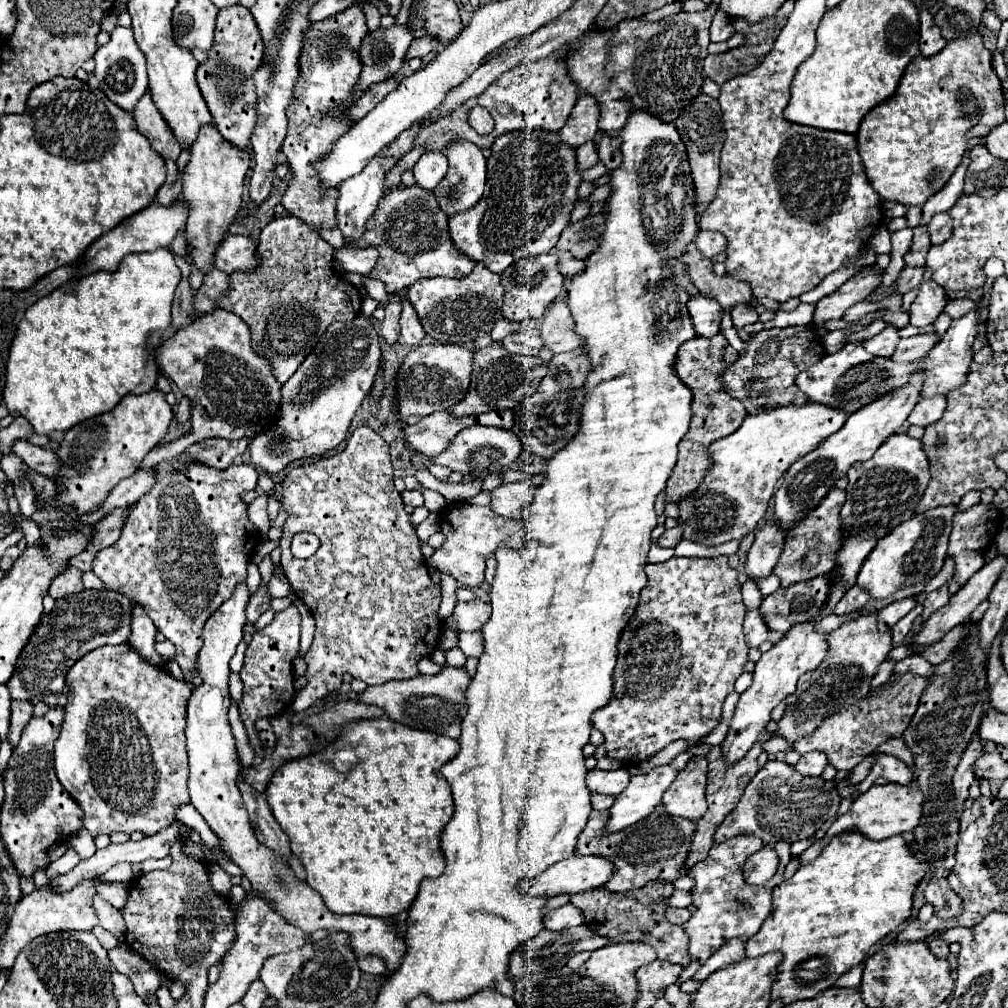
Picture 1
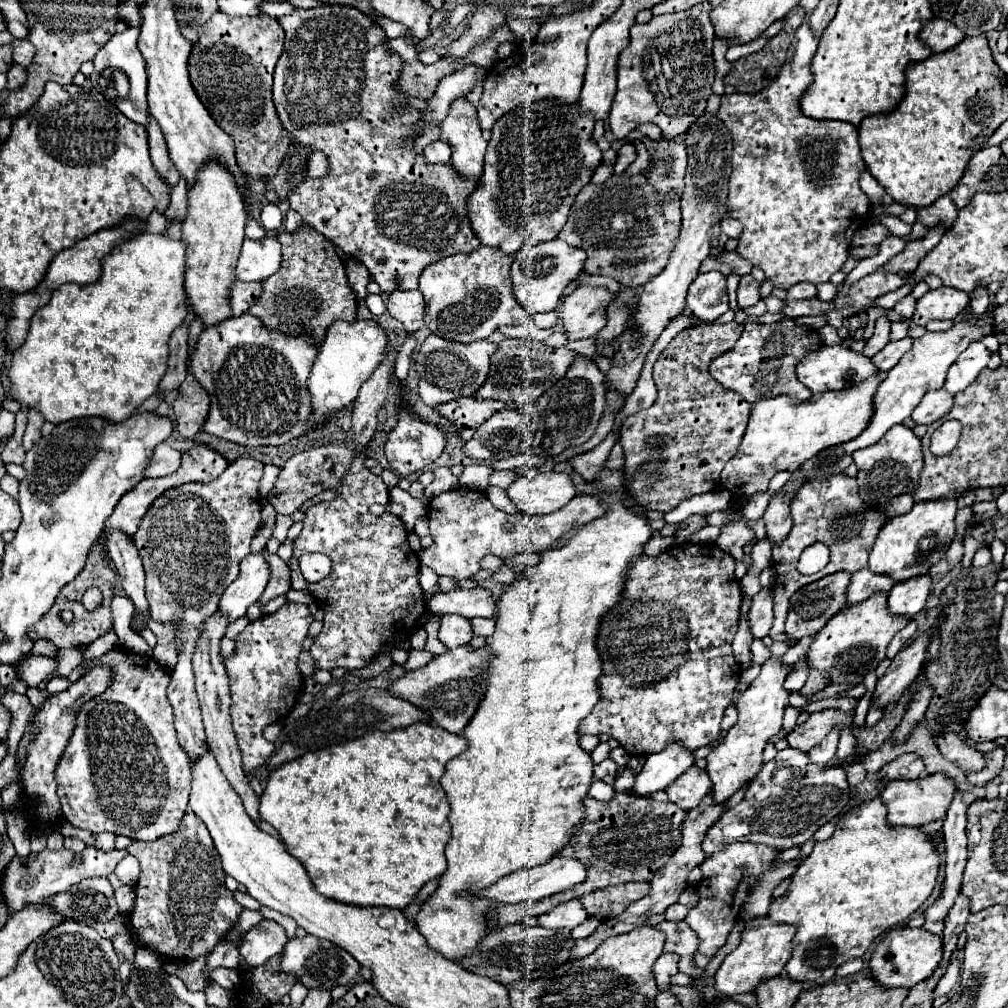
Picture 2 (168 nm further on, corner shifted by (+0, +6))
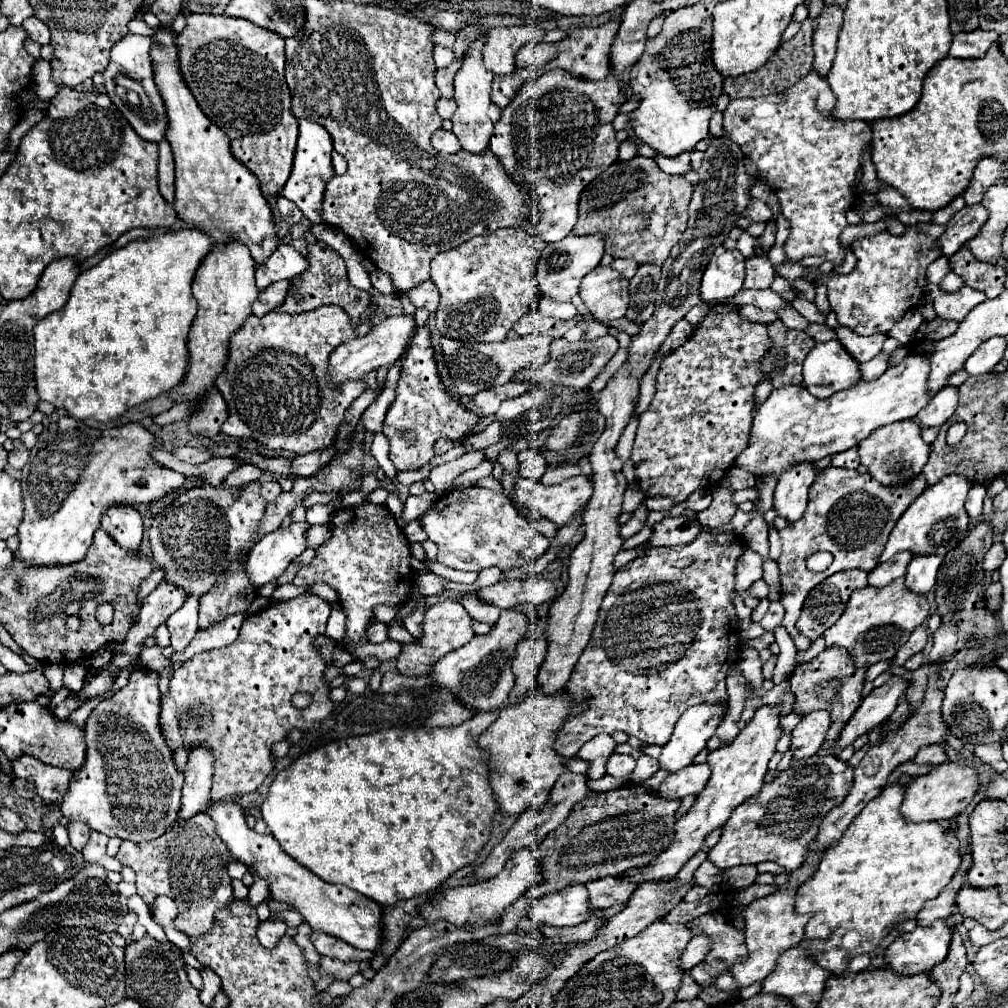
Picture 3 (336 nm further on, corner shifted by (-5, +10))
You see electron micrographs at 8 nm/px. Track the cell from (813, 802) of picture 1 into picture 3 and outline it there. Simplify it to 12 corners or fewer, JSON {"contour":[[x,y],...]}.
{"contour":[[792,761],[742,803],[708,853],[716,867],[796,871],[852,767]]}

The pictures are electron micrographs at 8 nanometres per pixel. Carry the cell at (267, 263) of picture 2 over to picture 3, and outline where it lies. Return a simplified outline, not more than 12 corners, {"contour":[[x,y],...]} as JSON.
{"contour":[[280,245],[266,265],[256,267],[264,291],[276,281],[298,277],[308,259],[292,245]]}

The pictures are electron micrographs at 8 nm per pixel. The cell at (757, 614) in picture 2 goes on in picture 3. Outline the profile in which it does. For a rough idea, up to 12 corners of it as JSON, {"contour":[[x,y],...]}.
{"contour":[[780,601],[770,603],[760,625],[772,631],[782,623],[784,607]]}

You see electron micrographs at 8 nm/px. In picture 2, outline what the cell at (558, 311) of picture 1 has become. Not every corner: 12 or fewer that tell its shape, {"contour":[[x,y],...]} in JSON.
{"contour":[[577,287],[557,313],[567,339],[607,323],[605,287]]}

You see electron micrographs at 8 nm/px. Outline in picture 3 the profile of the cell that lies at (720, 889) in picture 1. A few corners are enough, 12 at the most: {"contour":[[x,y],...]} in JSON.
{"contour":[[722,911],[694,925],[712,937],[712,951],[690,971],[700,987],[714,985],[748,957],[744,933]]}

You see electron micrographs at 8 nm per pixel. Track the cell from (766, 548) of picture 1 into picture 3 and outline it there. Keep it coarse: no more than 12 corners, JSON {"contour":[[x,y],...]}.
{"contour":[[800,463],[778,477],[774,507],[798,521],[818,469]]}

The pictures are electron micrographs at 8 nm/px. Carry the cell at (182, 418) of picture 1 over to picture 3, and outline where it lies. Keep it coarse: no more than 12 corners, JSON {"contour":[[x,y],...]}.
{"contour":[[210,389],[190,431],[202,437],[220,433],[228,407],[218,389]]}

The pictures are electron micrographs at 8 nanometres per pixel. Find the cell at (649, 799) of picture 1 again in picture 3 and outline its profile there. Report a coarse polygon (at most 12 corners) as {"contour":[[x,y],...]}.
{"contour":[[724,703],[686,709],[662,747],[662,769],[676,773],[706,747]]}

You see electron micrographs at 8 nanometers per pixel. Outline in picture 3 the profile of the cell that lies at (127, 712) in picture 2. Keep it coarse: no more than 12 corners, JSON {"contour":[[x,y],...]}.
{"contour":[[136,669],[84,733],[60,811],[128,841],[166,833],[184,775]]}

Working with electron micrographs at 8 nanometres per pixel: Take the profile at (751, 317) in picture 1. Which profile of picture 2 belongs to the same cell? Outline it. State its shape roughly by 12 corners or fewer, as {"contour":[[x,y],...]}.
{"contour":[[751,275],[741,277],[737,301],[741,309],[757,305],[759,285]]}

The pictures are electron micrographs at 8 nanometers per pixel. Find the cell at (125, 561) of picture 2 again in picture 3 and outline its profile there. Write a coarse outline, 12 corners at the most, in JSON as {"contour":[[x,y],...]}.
{"contour":[[134,507],[104,511],[102,529],[124,549],[142,541],[142,517]]}

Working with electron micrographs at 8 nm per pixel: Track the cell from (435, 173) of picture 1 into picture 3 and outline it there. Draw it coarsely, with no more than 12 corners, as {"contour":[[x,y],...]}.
{"contour":[[438,129],[432,147],[442,153],[458,153],[460,143],[452,131]]}

